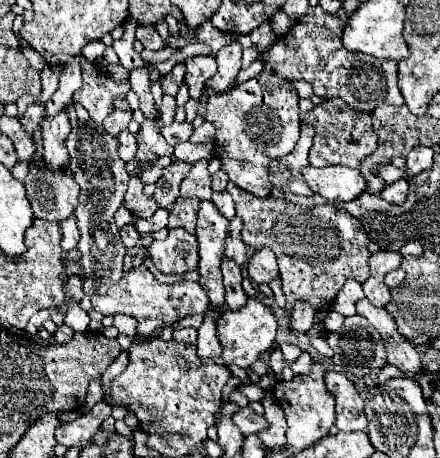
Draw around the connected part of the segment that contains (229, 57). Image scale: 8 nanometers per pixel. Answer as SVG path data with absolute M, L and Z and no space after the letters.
M232 41L228 47L222 47L216 53L216 75L206 83L206 91L216 91L216 93L226 93L234 85L234 79L238 71L242 69L242 47L238 41Z

